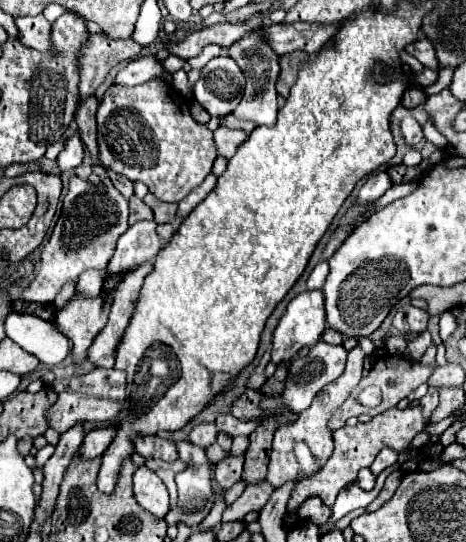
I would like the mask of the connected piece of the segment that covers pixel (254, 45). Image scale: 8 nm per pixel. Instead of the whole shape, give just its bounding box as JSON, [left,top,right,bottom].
[227,32,279,124]

